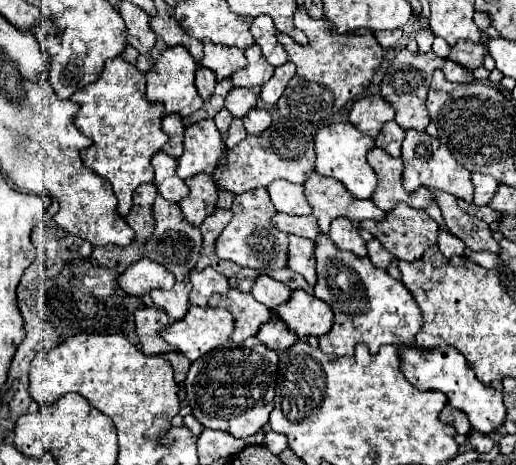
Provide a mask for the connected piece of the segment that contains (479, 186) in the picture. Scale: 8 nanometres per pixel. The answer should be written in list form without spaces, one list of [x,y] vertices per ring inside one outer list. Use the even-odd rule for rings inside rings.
[[[473,174],[473,186],[475,186],[475,200],[473,202],[477,206],[487,206],[499,188],[499,182],[487,174]]]

